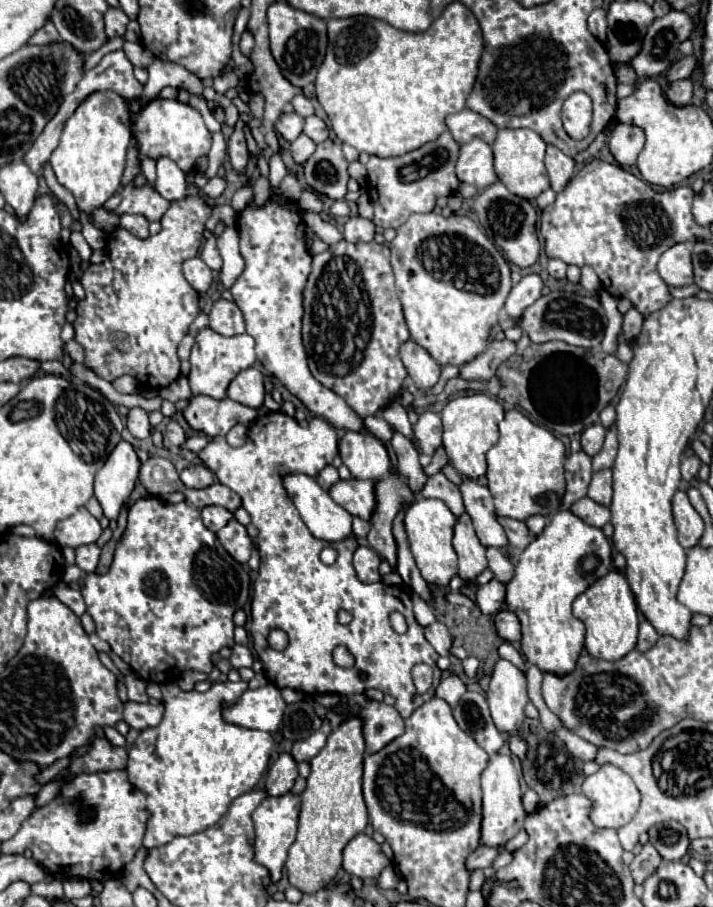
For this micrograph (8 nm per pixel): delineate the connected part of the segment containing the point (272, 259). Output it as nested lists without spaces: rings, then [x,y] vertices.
[[[270,198],[264,206],[256,208],[254,204],[248,204],[242,212],[236,216],[236,230],[240,236],[240,254],[246,262],[244,272],[232,286],[232,298],[236,306],[244,314],[246,322],[246,332],[254,338],[256,342],[256,356],[262,362],[262,366],[276,376],[312,414],[328,420],[334,428],[344,428],[344,430],[354,430],[354,432],[366,432],[364,428],[364,418],[360,418],[346,402],[344,398],[336,396],[330,388],[324,388],[308,370],[308,360],[306,360],[306,350],[302,344],[302,292],[304,284],[308,280],[308,274],[312,270],[312,254],[306,248],[306,222],[302,214],[296,208],[286,208],[284,204],[278,202],[278,198]]]

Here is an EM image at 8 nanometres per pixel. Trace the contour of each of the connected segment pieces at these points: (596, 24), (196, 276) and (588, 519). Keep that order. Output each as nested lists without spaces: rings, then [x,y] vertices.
[[[596,8],[588,18],[588,28],[600,42],[604,42],[606,40],[606,10]]]
[[[198,256],[184,262],[184,276],[190,286],[200,294],[204,294],[212,284],[212,270]]]
[[[582,498],[576,504],[572,504],[570,512],[574,516],[580,516],[580,520],[584,520],[586,524],[592,524],[596,528],[602,528],[610,520],[610,510],[606,506],[596,504],[590,498]]]

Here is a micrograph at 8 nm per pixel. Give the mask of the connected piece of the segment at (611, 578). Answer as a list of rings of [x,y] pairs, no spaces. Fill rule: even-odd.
[[[612,570],[600,580],[596,580],[586,592],[582,592],[574,600],[574,616],[580,618],[586,626],[586,650],[594,658],[602,660],[620,660],[636,646],[638,636],[638,608],[634,602],[634,594],[630,592],[630,586],[626,578]]]

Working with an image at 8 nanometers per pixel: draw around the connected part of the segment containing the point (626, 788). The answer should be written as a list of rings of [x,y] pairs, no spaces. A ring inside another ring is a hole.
[[[604,764],[596,774],[588,776],[582,784],[582,794],[586,794],[592,800],[590,818],[598,828],[622,828],[634,818],[640,806],[640,792],[634,780],[614,764]]]

